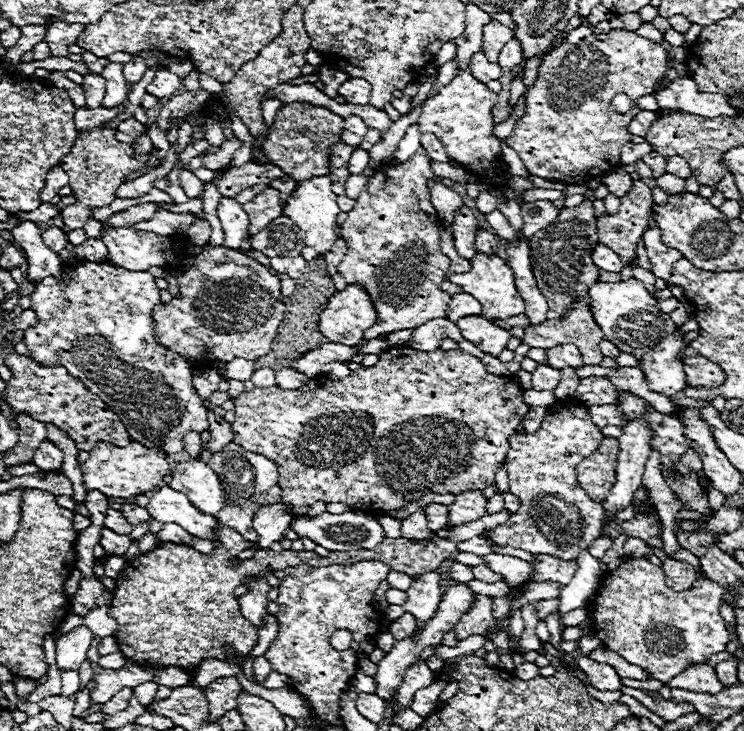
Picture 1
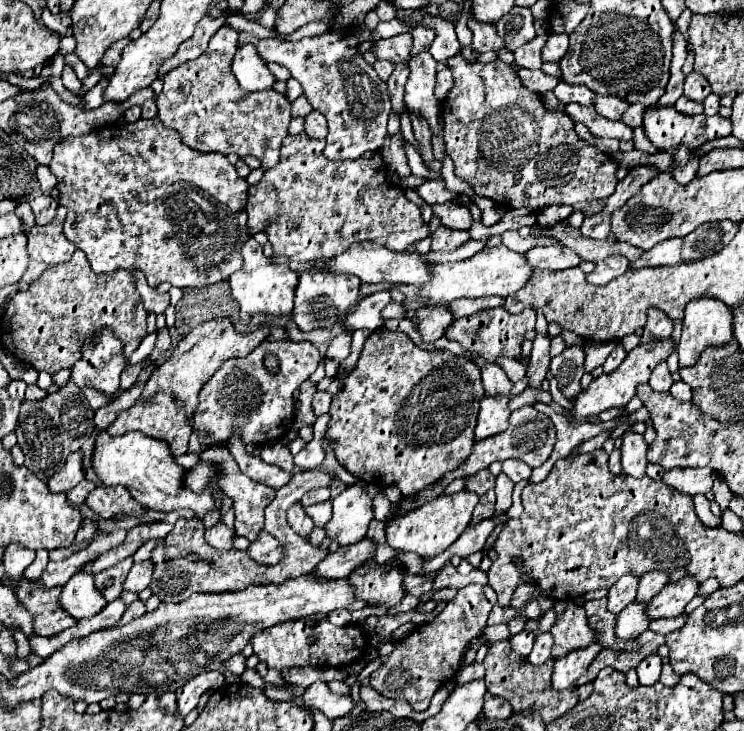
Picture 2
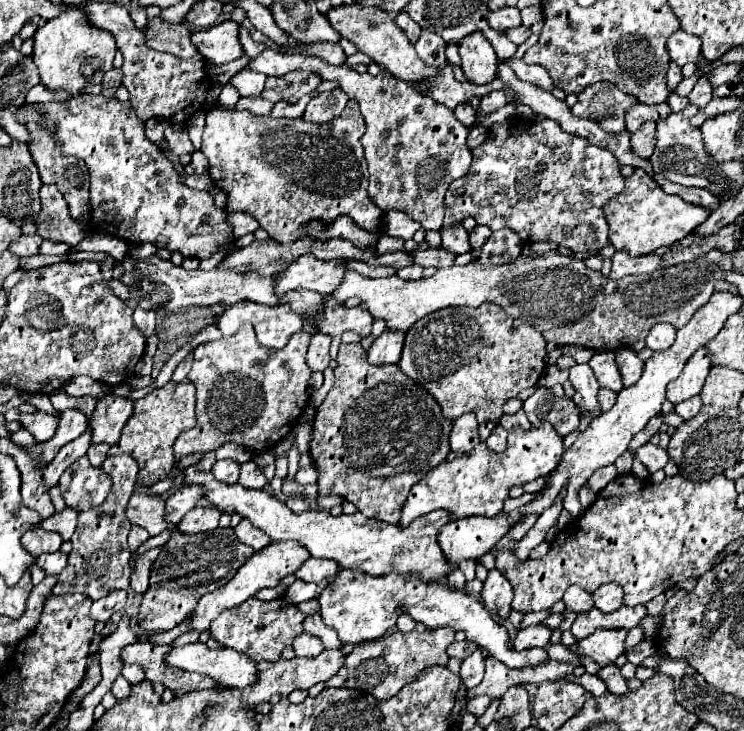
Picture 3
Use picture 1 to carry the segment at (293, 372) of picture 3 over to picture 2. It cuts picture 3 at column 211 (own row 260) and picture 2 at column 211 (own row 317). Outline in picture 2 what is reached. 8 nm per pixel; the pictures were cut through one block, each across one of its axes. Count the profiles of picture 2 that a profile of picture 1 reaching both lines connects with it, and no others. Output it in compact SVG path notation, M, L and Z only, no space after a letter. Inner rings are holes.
M264 340L246 358L226 360L216 374L200 390L200 404L194 412L192 430L204 448L216 444L228 444L234 432L240 432L240 440L246 444L272 444L288 434L294 422L294 390L316 370L320 362L318 348L310 342ZM274 354L278 358L278 372L272 374L264 366L264 356Z

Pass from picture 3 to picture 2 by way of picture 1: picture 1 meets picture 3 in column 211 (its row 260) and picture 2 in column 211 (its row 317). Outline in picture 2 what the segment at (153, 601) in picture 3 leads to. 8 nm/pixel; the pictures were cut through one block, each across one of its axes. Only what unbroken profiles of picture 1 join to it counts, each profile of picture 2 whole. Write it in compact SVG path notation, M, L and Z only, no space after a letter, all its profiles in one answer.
M324 470L294 472L290 482L276 490L274 500L268 504L268 508L264 512L264 530L277 538L284 546L284 556L274 566L258 564L250 556L246 556L246 552L242 552L242 550L234 550L234 548L232 550L216 550L206 544L204 526L208 529L221 522L220 504L224 492L215 487L216 504L214 510L210 510L203 518L203 524L202 520L196 520L196 518L190 518L190 520L180 518L174 524L174 530L164 540L160 540L160 544L152 550L152 558L150 558L154 562L154 572L152 572L152 582L150 582L152 594L156 594L162 602L180 602L180 600L186 600L194 592L222 592L222 590L246 588L250 584L266 584L266 582L278 584L278 582L284 582L286 578L312 572L316 568L316 564L322 562L322 558L326 558L328 550L322 552L320 548L314 548L302 536L298 536L286 522L286 508L294 502L300 502L302 494L306 494L308 490L328 486L332 478L334 476Z

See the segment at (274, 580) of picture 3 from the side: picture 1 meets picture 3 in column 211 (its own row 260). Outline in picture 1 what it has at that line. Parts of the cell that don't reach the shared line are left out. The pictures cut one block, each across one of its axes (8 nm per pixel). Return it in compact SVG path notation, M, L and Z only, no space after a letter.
M598 244L598 246L594 248L592 262L594 262L600 270L610 270L610 272L620 272L620 270L626 266L626 262L622 262L622 258L620 258L614 250L610 250L608 246L602 246L602 244Z

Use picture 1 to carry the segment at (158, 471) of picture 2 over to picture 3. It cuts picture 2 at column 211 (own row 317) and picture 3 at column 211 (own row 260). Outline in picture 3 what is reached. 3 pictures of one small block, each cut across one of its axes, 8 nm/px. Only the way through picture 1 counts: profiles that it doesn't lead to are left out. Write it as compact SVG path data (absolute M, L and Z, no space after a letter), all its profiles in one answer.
M188 466L184 470L184 484L186 486L202 486L204 498L216 506L224 514L240 514L242 518L248 518L256 528L264 530L274 542L282 540L294 540L302 544L314 558L328 558L338 562L340 568L350 568L358 572L366 572L370 576L384 576L390 572L408 574L418 572L426 582L438 580L442 582L450 570L452 564L444 558L436 536L438 530L450 522L450 514L446 510L430 512L422 518L416 518L408 528L400 528L398 524L386 524L372 518L356 514L340 514L332 516L326 510L308 510L302 514L294 514L280 498L276 498L268 490L250 490L240 484L222 484L214 478L212 472L204 472L196 466Z

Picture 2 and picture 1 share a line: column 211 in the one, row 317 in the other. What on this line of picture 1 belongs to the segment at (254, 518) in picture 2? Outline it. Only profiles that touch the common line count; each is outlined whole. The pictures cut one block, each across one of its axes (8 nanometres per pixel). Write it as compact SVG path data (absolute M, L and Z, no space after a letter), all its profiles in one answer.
M456 294L452 296L450 302L450 310L448 310L448 320L458 322L458 318L470 316L470 314L480 314L482 312L482 304L470 296L470 294Z

